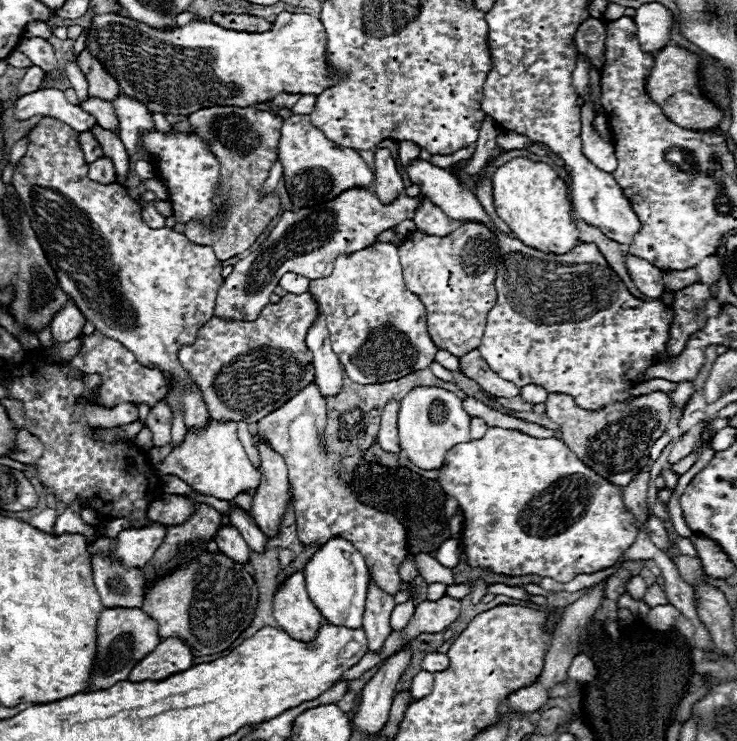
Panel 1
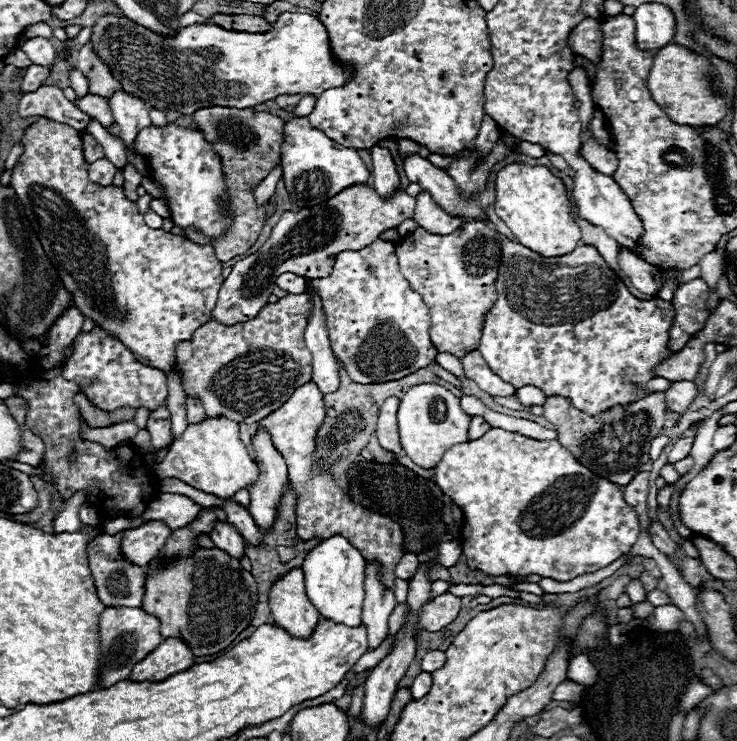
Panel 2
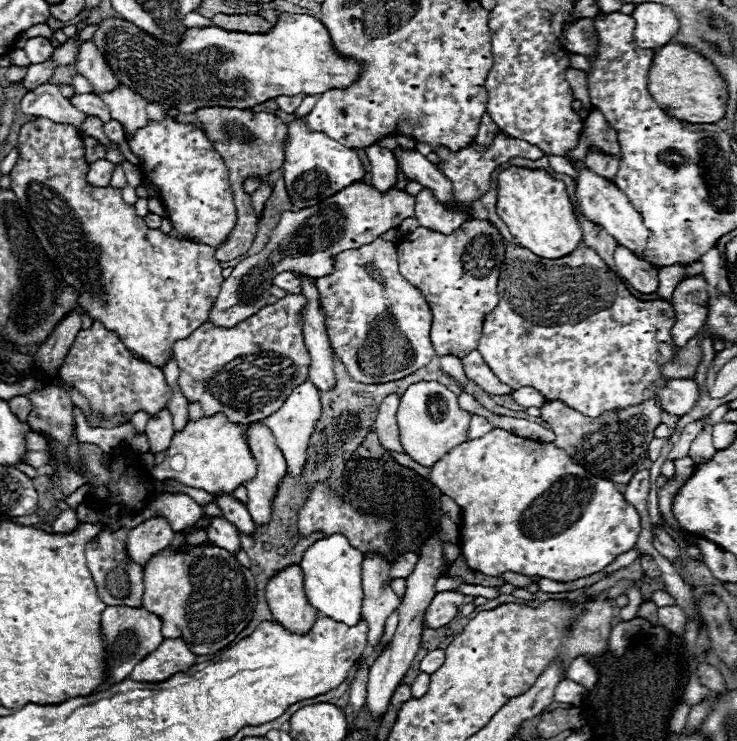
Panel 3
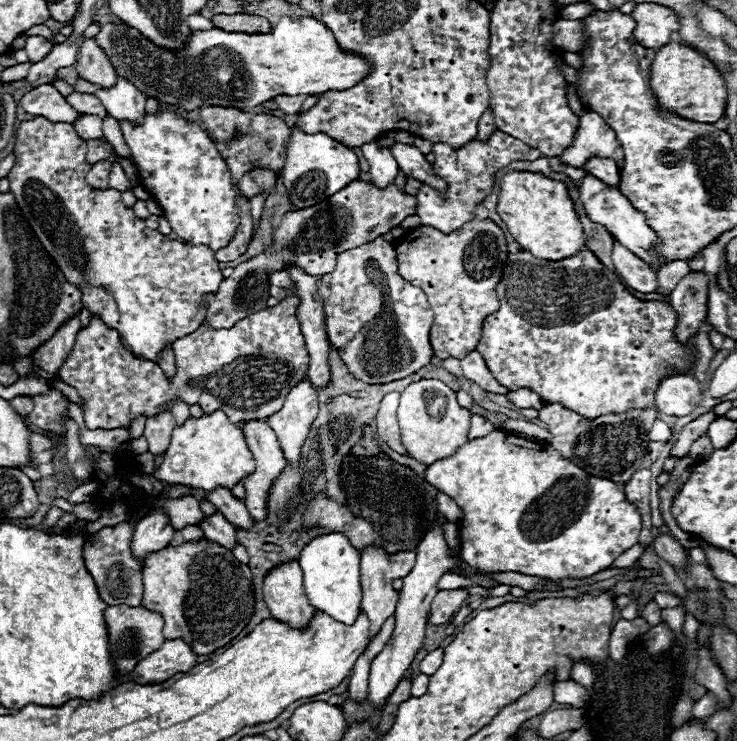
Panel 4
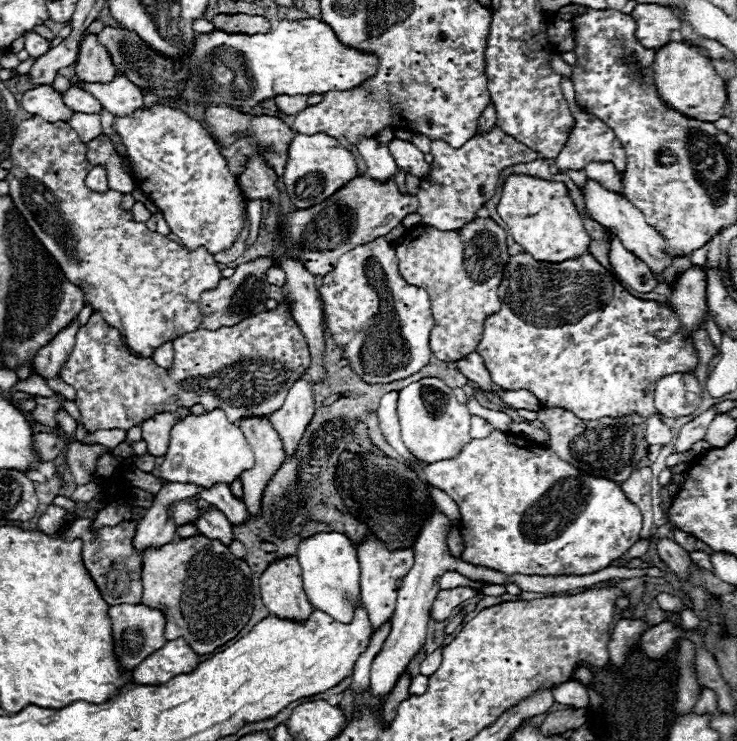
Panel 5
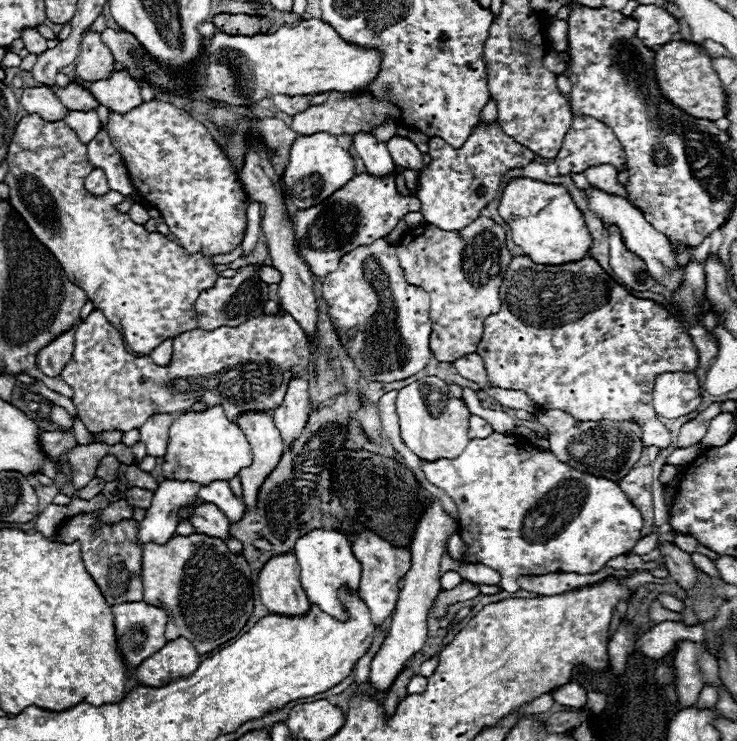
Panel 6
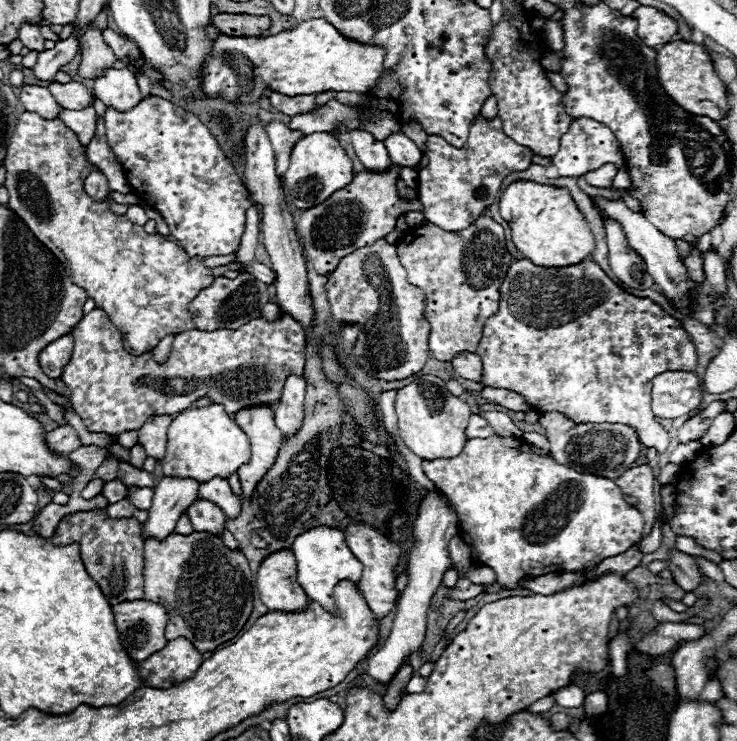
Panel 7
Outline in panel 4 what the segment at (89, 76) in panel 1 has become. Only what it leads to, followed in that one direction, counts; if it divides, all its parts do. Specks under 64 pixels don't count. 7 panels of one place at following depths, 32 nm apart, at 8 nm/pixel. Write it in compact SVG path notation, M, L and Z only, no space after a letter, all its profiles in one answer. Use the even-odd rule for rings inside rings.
M88 38L80 44L78 60L76 60L76 72L82 80L88 80L98 86L110 86L116 82L114 66L110 64L106 52L96 44L94 38Z

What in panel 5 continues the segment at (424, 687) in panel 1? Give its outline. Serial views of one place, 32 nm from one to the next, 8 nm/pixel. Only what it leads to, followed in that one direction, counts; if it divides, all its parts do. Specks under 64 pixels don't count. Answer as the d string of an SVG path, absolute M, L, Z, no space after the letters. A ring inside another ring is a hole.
M418 674L418 676L414 676L412 678L412 682L410 682L410 694L424 694L426 692L426 686L428 686L428 676L422 676L422 674Z

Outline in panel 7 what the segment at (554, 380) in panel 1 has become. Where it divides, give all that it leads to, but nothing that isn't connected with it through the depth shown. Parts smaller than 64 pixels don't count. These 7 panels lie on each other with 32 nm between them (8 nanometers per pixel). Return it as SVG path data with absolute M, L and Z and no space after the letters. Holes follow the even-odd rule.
M522 258L522 260L514 260L510 266L510 272L506 274L502 286L500 286L500 306L498 306L498 314L494 314L492 318L486 320L484 324L484 334L480 338L480 344L476 348L476 354L482 360L482 384L490 386L490 388L504 388L504 390L512 390L520 396L524 396L524 400L540 414L544 412L560 412L564 414L568 420L572 420L574 424L628 424L636 430L638 438L650 446L656 448L658 454L666 452L670 436L668 432L660 426L660 424L652 424L656 418L652 414L652 380L662 374L662 372L676 372L676 370L684 370L684 372L692 372L696 368L696 350L694 344L690 340L690 336L686 334L686 330L682 328L680 320L668 316L656 302L652 302L650 298L638 298L632 296L628 292L624 292L616 282L612 282L602 268L596 262L582 262L570 268L538 268L534 266L530 260Z

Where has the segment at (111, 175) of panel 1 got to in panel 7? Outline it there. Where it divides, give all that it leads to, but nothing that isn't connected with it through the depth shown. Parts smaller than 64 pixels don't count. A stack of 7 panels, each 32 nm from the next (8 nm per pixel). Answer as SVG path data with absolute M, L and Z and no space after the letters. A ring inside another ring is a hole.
M100 170L88 174L88 178L84 180L84 192L86 192L92 200L96 200L96 202L106 200L106 196L108 196L108 192L110 192L108 182L106 182L106 176L104 176Z

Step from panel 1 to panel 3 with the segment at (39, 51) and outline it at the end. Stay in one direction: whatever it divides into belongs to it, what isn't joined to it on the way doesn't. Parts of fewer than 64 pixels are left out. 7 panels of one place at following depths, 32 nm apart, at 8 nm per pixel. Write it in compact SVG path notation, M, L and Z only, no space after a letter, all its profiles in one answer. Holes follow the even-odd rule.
M34 36L34 38L28 38L26 40L26 46L24 46L24 52L28 54L30 62L32 64L38 64L38 62L44 62L52 56L52 42L46 40L46 38L40 38L40 36Z

